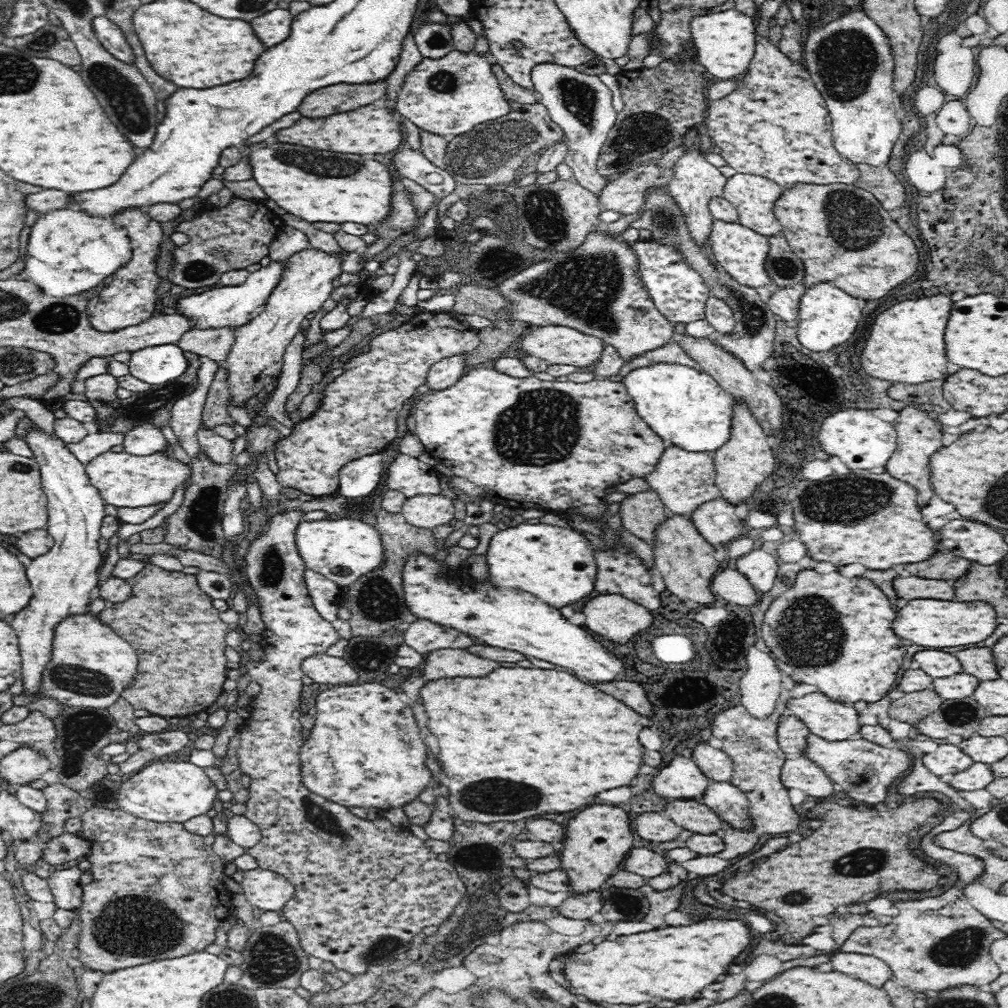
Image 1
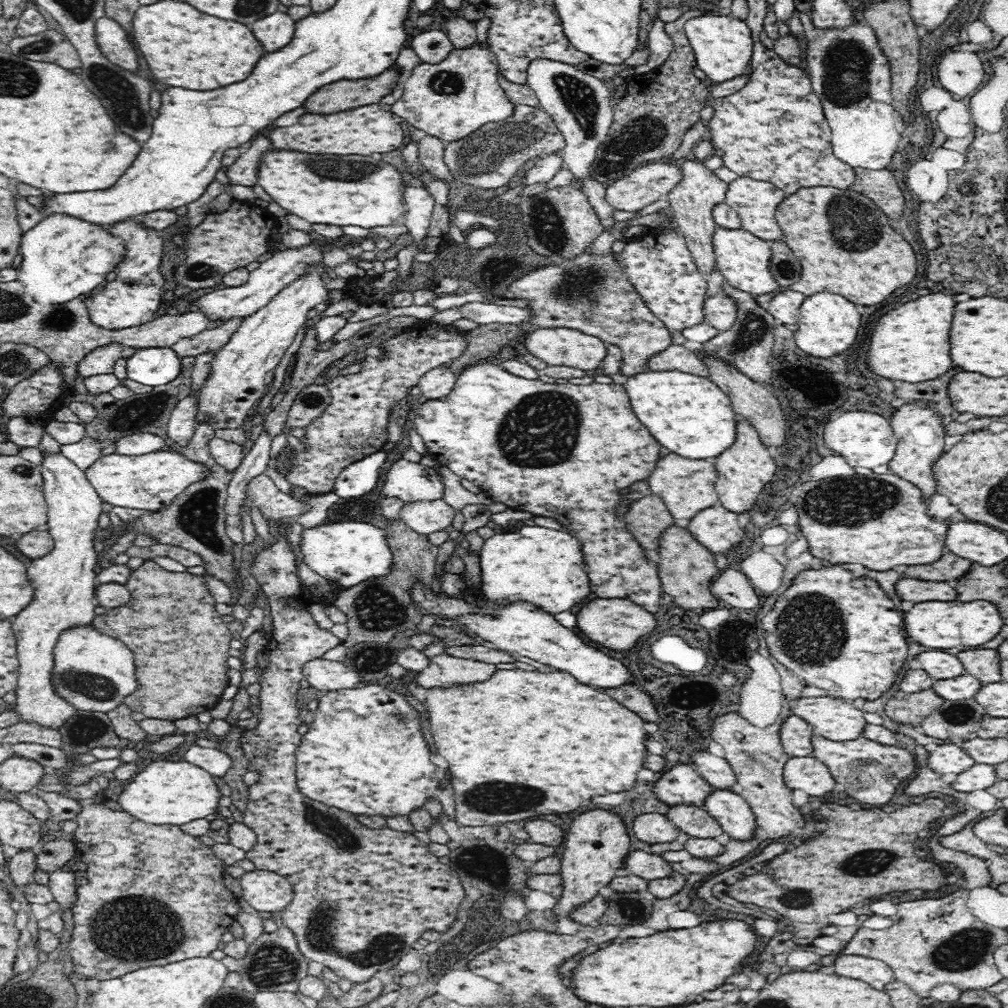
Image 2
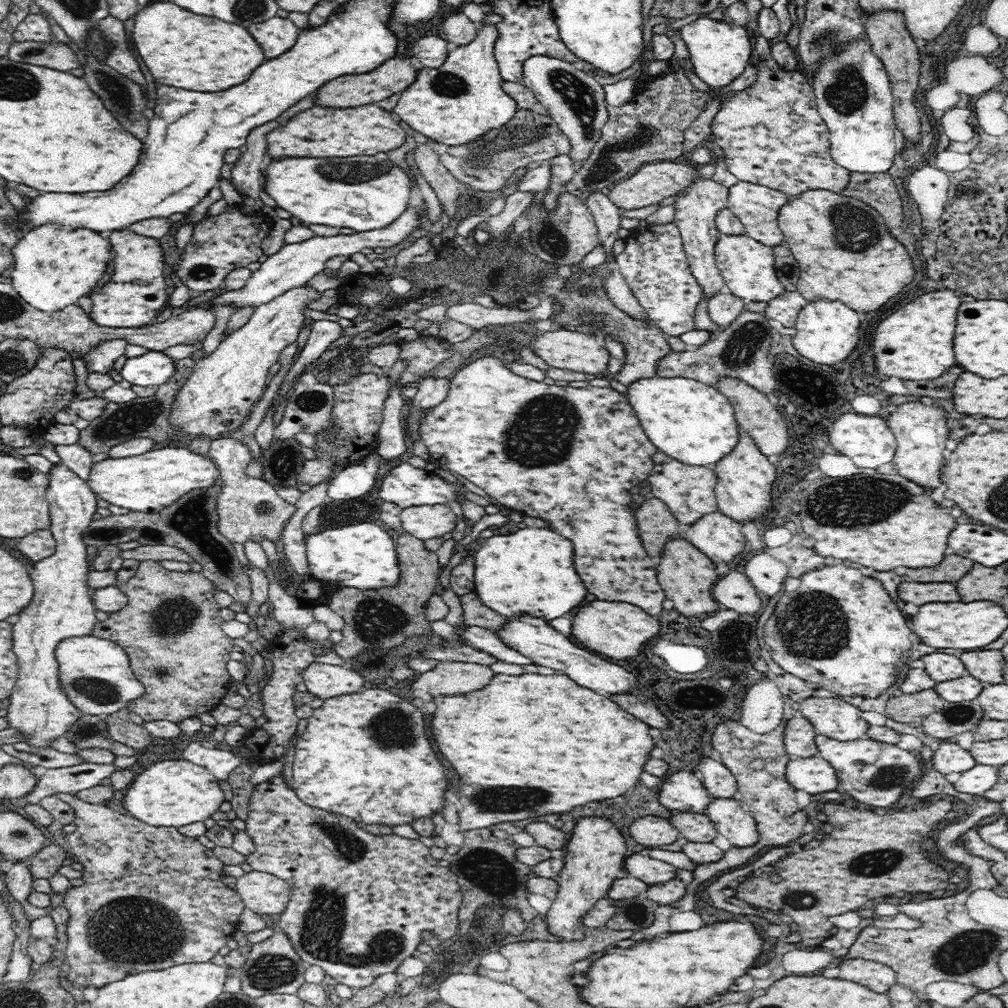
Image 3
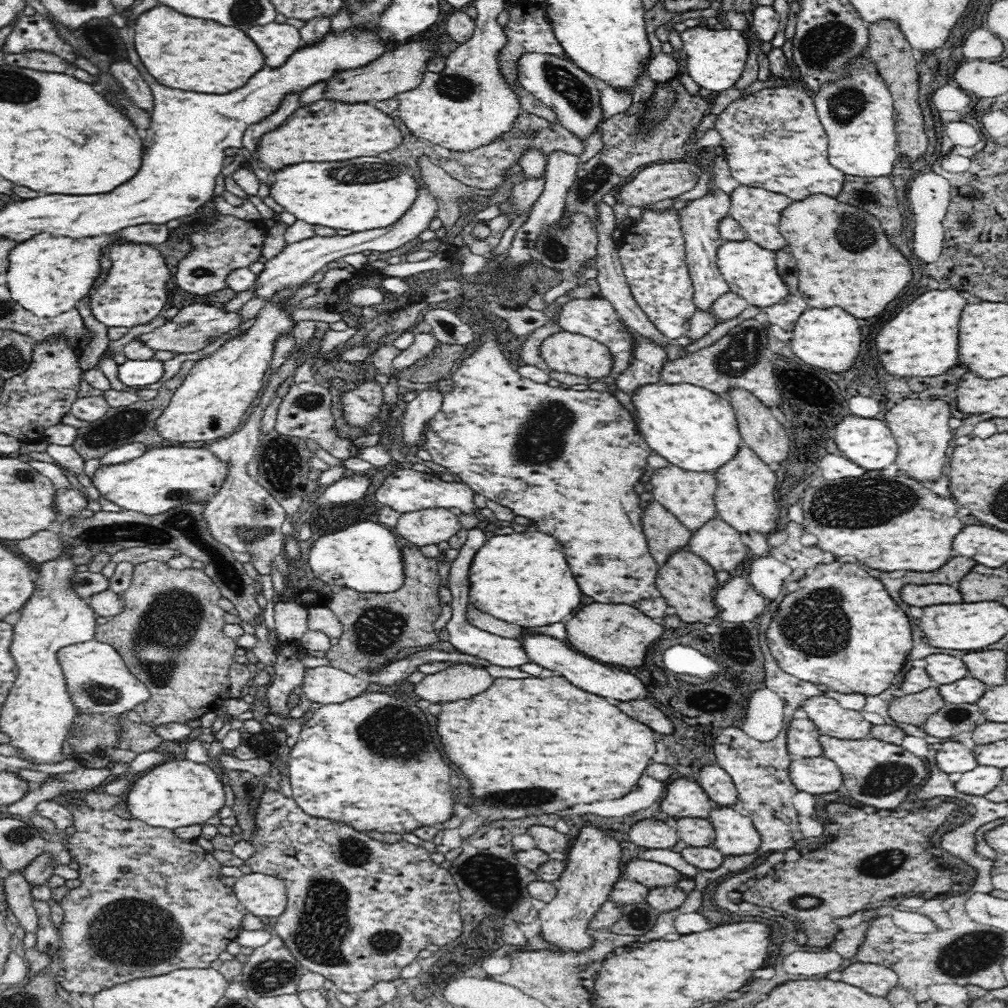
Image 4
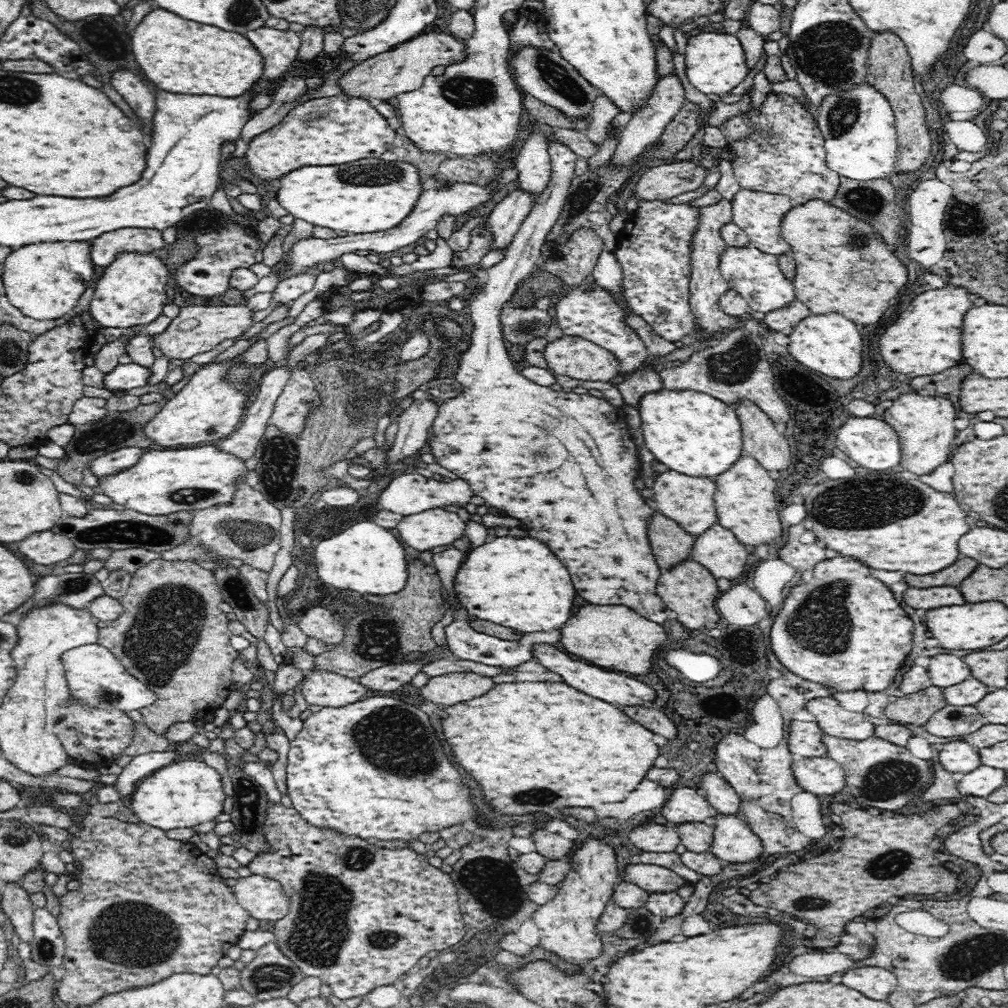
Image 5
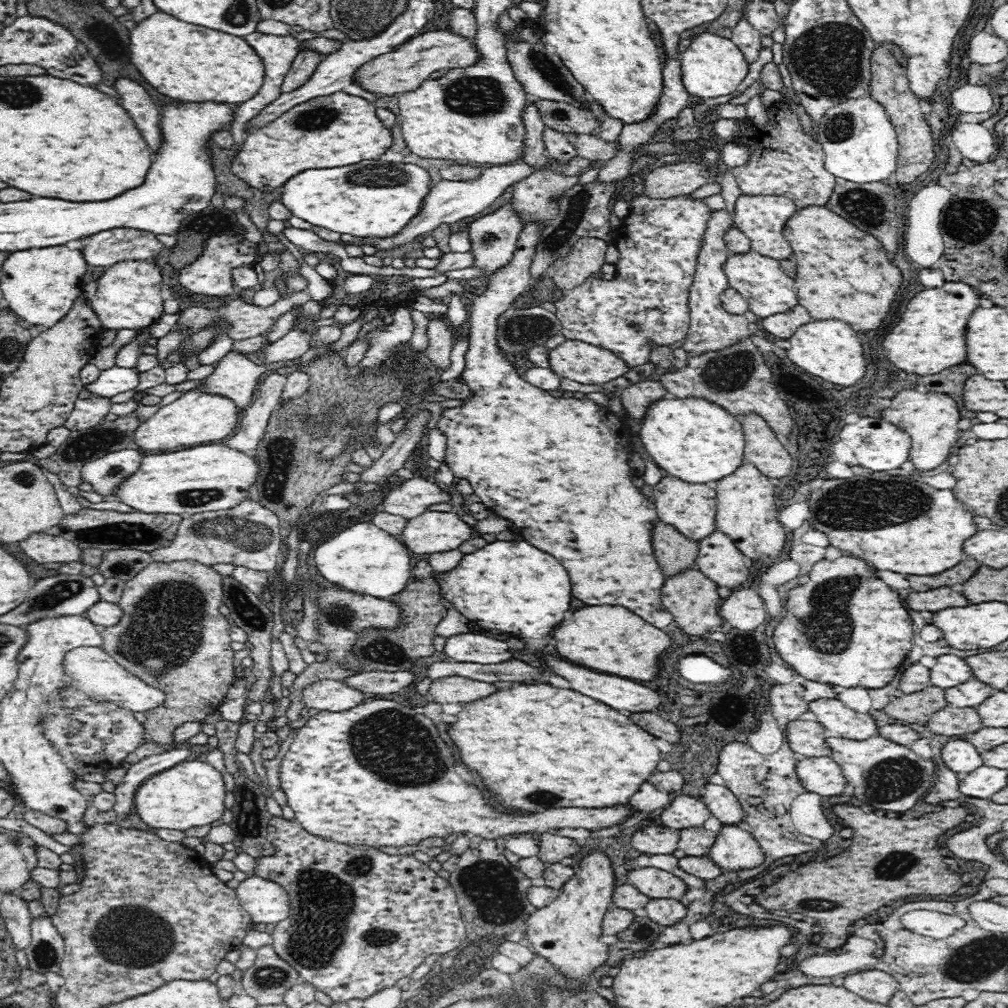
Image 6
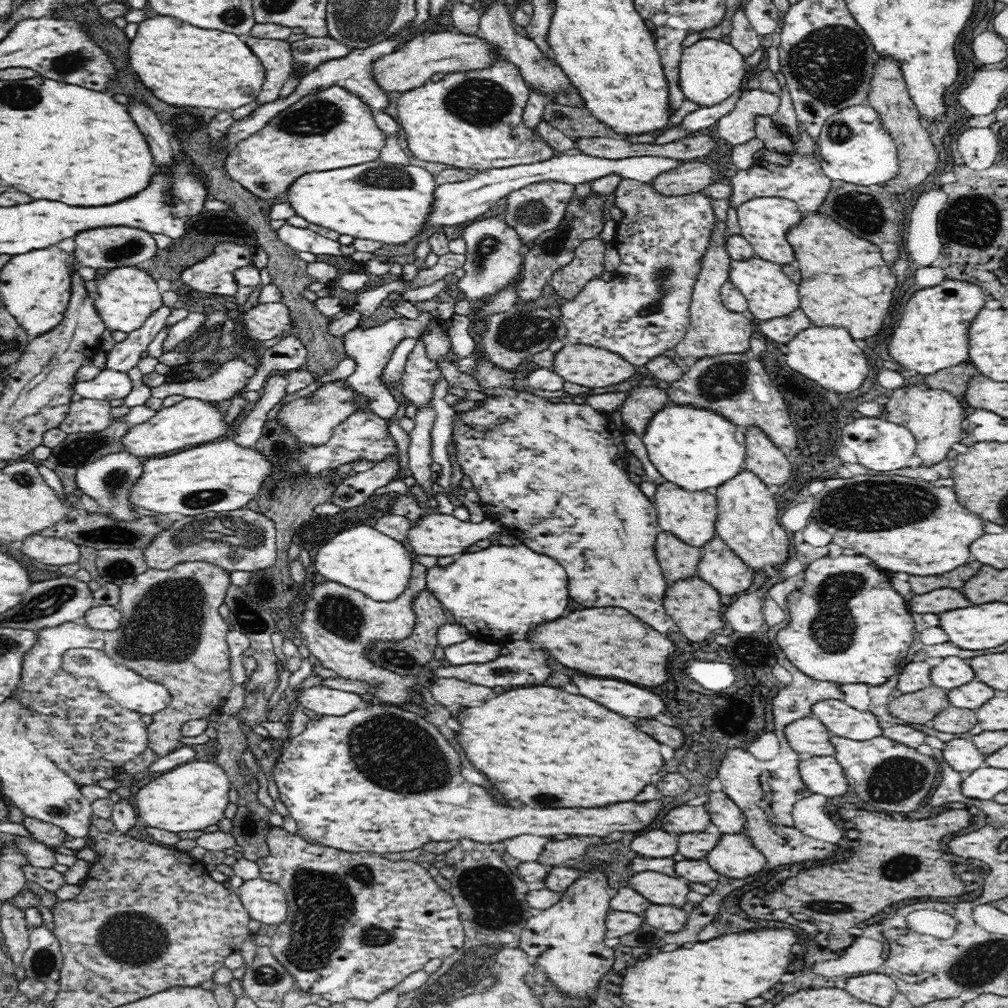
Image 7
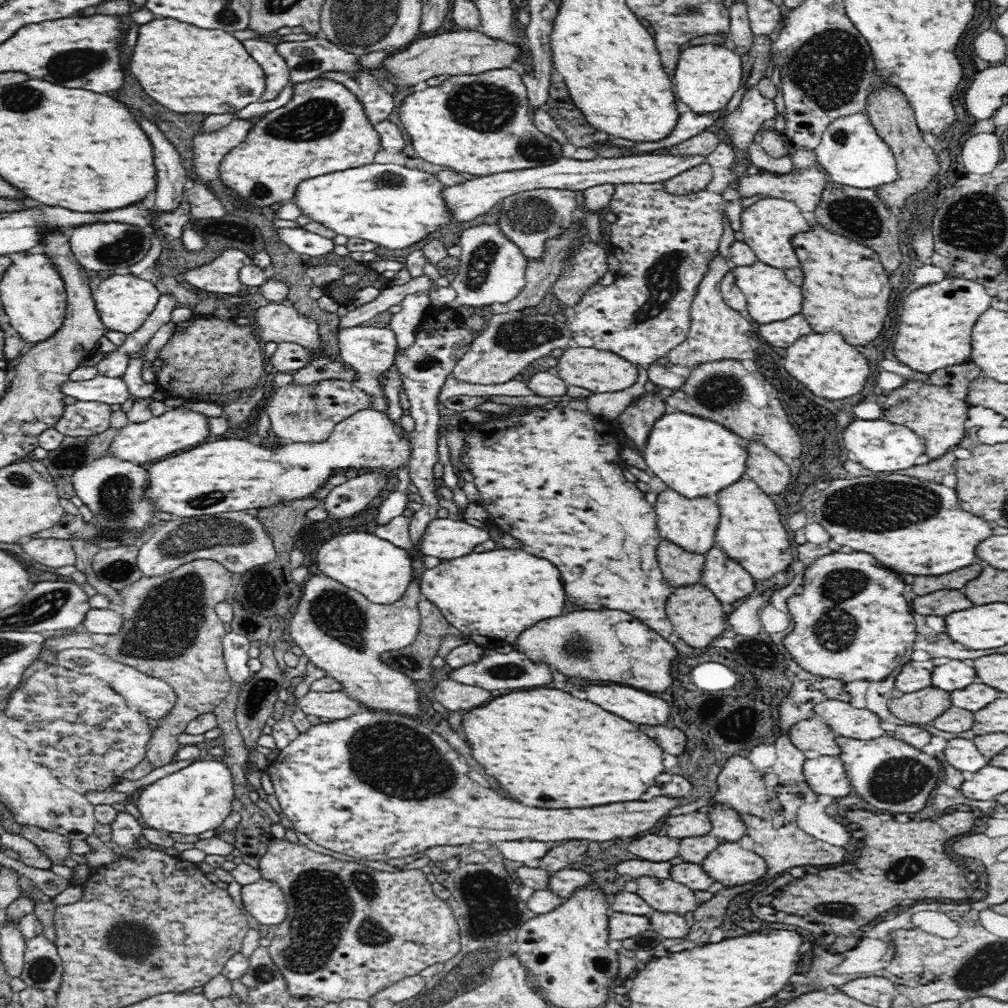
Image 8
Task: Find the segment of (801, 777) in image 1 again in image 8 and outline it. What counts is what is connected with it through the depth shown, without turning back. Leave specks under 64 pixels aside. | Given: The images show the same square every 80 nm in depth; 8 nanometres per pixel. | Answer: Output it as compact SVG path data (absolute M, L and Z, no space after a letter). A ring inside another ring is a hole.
M820 755L818 758L806 759L802 772L803 778L816 795L828 794L834 798L842 798L852 792L839 756Z

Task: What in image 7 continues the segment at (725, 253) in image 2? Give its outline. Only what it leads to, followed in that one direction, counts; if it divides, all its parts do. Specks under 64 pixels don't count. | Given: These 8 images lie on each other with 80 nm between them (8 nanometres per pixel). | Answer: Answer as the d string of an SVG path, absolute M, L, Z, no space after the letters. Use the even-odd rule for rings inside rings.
M752 256L750 260L731 260L729 280L746 297L751 317L758 320L772 320L774 317L788 316L794 309L800 308L798 285L792 282L781 265L761 257Z

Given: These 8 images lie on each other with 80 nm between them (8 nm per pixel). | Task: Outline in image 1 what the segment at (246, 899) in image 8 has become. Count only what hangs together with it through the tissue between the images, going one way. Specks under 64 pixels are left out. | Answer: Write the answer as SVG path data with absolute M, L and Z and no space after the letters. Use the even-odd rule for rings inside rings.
M260 867L244 871L241 886L248 902L265 911L283 909L295 892L295 886L285 876Z

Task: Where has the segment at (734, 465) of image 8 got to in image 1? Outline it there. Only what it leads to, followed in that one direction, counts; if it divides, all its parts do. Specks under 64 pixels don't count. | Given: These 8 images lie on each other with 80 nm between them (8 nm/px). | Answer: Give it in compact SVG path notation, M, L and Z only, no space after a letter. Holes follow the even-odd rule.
M663 361L643 365L642 368L630 371L623 378L623 383L628 394L633 398L638 414L654 432L658 433L658 436L661 436L662 440L678 448L684 448L688 452L713 453L730 438L735 399L708 372L703 372L699 368L690 368L689 365L666 364Z

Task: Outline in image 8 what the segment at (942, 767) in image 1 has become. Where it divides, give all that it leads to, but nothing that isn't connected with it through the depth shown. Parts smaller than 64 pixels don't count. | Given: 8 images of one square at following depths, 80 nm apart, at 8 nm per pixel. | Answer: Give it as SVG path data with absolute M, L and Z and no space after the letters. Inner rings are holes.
M953 738L947 742L945 757L958 770L978 772L980 768L989 765L989 758L980 754L974 741L966 738Z

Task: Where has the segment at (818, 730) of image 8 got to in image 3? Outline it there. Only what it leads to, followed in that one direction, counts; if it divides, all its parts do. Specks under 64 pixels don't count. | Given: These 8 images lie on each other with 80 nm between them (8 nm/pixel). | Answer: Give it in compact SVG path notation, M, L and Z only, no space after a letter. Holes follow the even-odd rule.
M804 717L790 718L784 728L784 746L792 758L818 756L814 742L817 732L814 725Z

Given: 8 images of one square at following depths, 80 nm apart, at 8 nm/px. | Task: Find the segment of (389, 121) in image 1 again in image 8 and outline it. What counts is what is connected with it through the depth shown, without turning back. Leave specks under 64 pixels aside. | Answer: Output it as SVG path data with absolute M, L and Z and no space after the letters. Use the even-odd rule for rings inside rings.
M316 78L302 84L296 84L293 86L292 100L273 112L268 112L264 118L256 121L252 128L249 130L247 137L238 145L236 148L230 150L230 152L222 159L219 167L219 177L220 181L235 192L235 196L240 200L240 206L236 206L234 212L247 215L250 217L251 211L249 208L266 208L266 206L272 206L272 204L284 204L293 202L295 189L298 188L300 182L298 180L306 180L306 176L320 176L322 172L337 172L343 169L355 168L360 165L372 164L374 162L374 156L376 152L381 149L381 137L378 132L375 132L372 121L366 117L366 110L362 107L358 98L348 90L344 85L340 85L334 80L322 80L321 78Z

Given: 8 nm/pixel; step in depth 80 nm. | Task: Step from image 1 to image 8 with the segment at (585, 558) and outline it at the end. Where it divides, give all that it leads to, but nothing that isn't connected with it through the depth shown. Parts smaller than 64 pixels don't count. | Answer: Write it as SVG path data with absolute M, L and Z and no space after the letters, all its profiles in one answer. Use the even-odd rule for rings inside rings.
M490 550L472 552L467 556L441 561L434 568L426 569L421 577L422 598L430 600L440 609L444 618L465 637L472 638L482 648L497 649L513 645L518 635L540 620L562 616L566 606L565 582L560 580L560 569L544 557L536 557L525 550Z

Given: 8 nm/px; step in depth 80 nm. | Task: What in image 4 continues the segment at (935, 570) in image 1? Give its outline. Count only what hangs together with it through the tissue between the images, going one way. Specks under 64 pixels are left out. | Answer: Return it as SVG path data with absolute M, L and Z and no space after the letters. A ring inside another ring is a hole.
M952 558L952 562L940 568L940 572L906 572L904 578L908 578L906 584L952 584L966 576L974 564L976 562L970 558Z

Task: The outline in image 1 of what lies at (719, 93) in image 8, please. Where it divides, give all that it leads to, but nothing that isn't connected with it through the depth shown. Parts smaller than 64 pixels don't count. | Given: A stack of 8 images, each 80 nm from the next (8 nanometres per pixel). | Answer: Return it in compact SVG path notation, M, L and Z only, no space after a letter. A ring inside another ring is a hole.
M729 9L695 16L690 24L698 63L708 73L718 80L726 81L739 78L748 71L750 62L754 59L757 51L756 39L758 35L753 17L744 15L736 9Z

